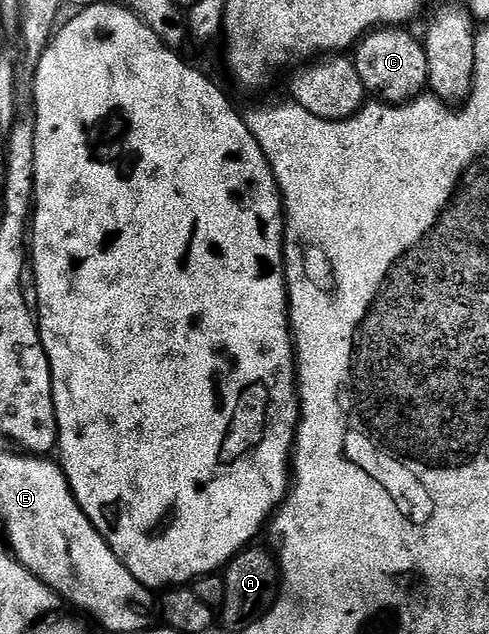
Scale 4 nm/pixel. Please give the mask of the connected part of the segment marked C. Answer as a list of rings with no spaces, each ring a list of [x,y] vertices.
[[[403,26],[382,27],[368,32],[354,48],[354,62],[365,92],[373,100],[399,105],[425,94],[428,86],[426,49],[423,42],[417,36],[415,39]]]

